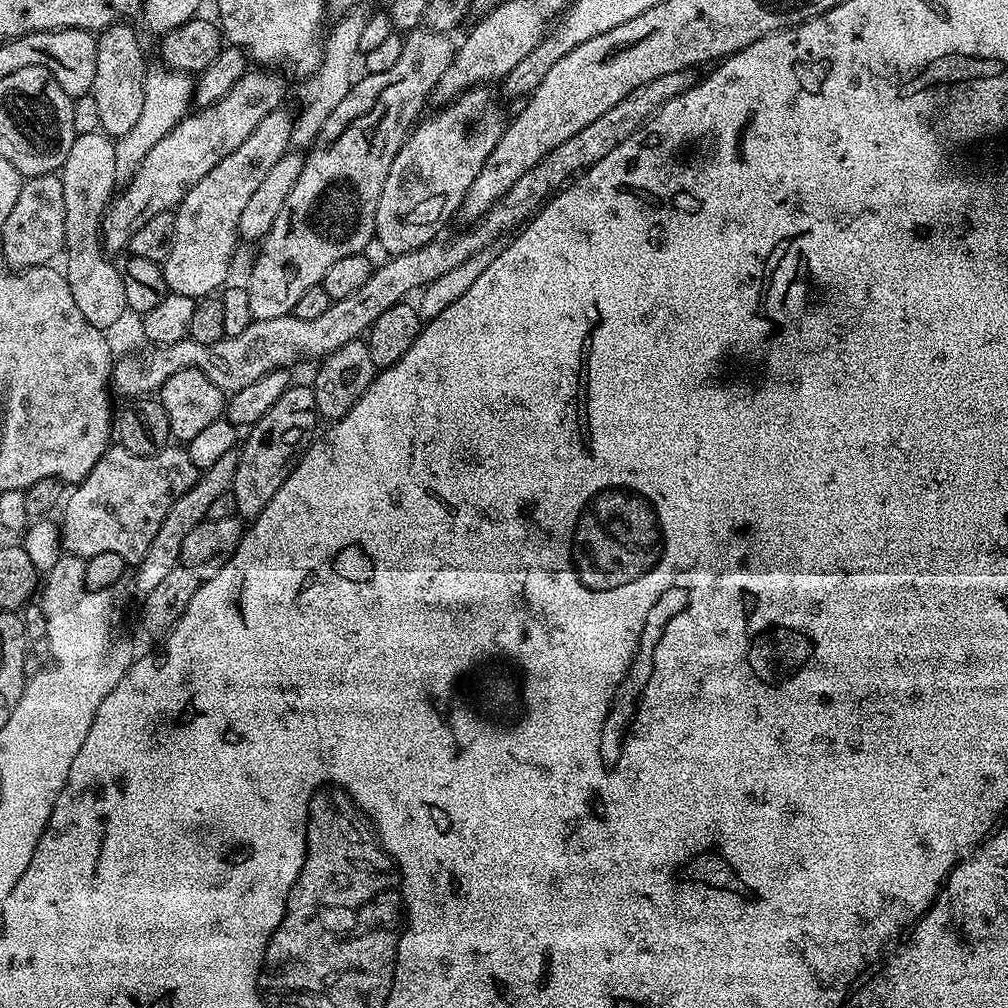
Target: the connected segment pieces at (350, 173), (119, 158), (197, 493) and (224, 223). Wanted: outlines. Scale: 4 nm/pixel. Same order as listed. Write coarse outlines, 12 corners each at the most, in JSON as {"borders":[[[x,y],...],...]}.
{"borders":[[[407,33],[307,149],[246,287],[291,316],[373,243],[382,182],[454,44]],[[149,71],[142,115],[115,141],[115,165],[127,178],[154,142],[189,113],[187,72]],[[240,453],[222,454],[170,506],[135,565],[147,594],[179,565],[182,541],[221,494]],[[266,114],[174,209],[168,292],[223,289],[238,218],[289,149]]]}

